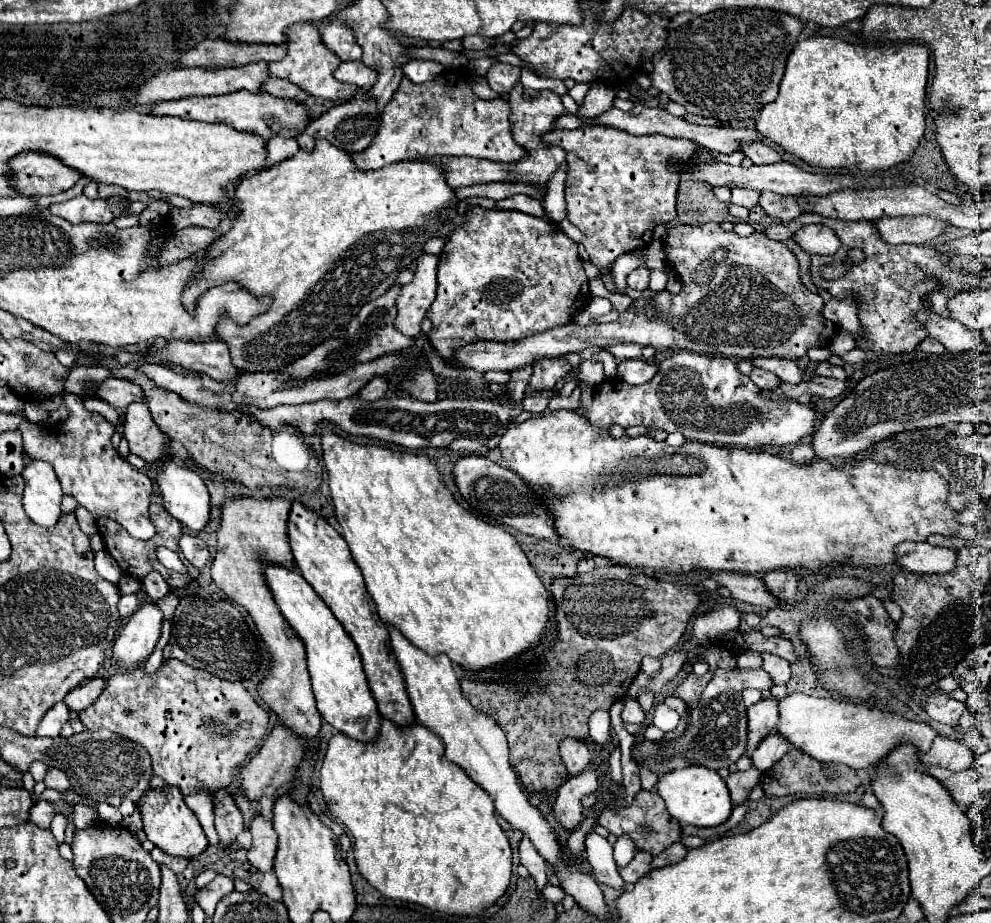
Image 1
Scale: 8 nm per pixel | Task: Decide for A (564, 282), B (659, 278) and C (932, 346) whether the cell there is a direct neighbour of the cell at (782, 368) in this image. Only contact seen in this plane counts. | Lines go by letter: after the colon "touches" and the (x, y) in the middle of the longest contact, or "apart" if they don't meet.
A: apart
B: apart
C: apart

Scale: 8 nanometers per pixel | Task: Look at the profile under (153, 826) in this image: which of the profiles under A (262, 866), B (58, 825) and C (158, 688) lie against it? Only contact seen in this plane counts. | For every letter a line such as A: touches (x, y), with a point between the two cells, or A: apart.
A: apart
B: apart
C: touches (176, 788)

